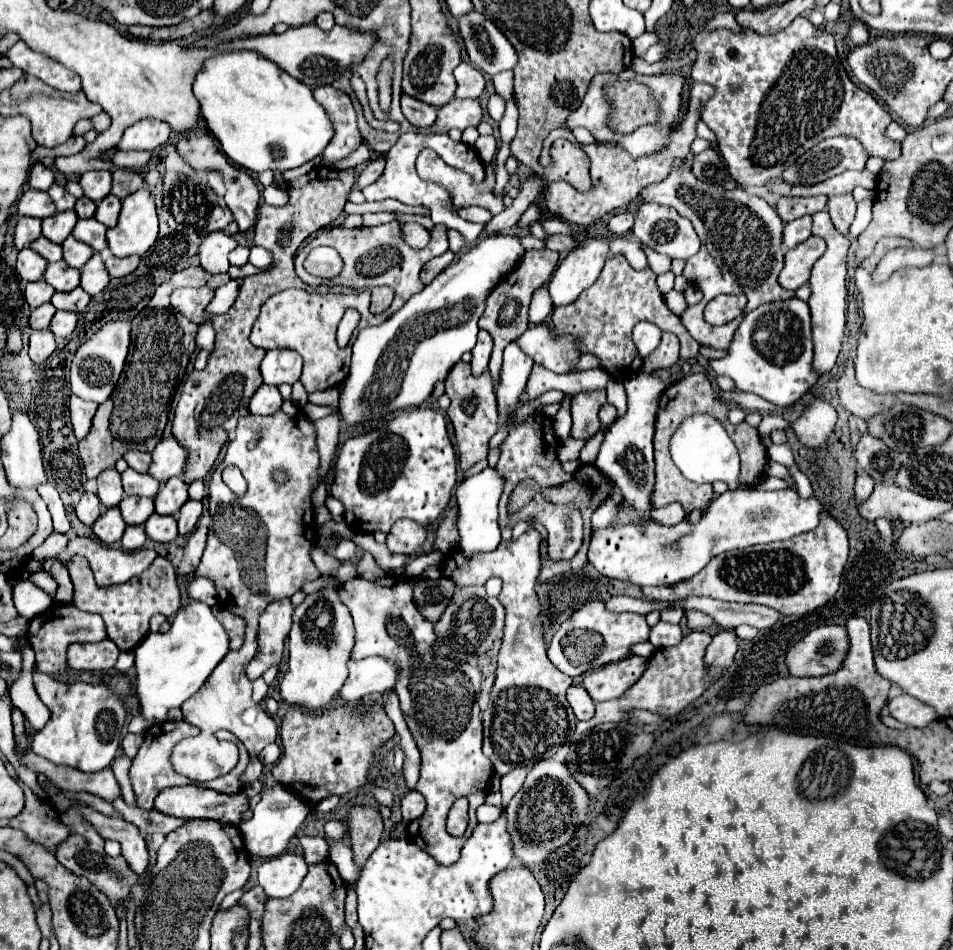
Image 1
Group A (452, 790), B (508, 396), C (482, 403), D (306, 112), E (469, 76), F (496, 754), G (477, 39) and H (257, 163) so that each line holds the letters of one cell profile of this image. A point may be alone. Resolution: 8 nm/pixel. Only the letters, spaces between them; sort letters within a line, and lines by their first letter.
A
B
C
D H
E
F
G

